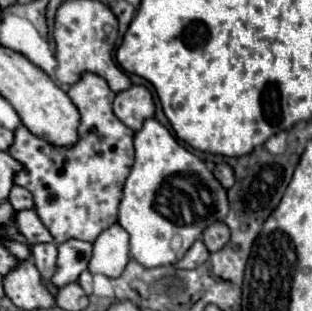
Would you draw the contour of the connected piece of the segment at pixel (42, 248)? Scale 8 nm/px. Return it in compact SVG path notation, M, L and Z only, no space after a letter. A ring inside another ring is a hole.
M41 242L31 248L33 260L37 270L41 272L43 280L49 280L55 272L55 260L57 260L57 246L53 242Z

